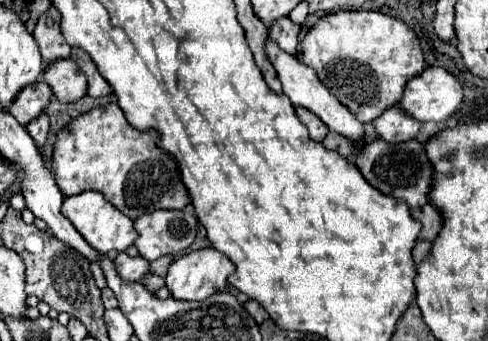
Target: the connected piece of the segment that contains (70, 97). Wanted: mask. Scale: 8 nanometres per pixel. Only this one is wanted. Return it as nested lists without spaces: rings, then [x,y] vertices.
[[[59,59],[43,71],[43,81],[51,87],[61,103],[73,103],[87,93],[87,77],[71,59]]]

